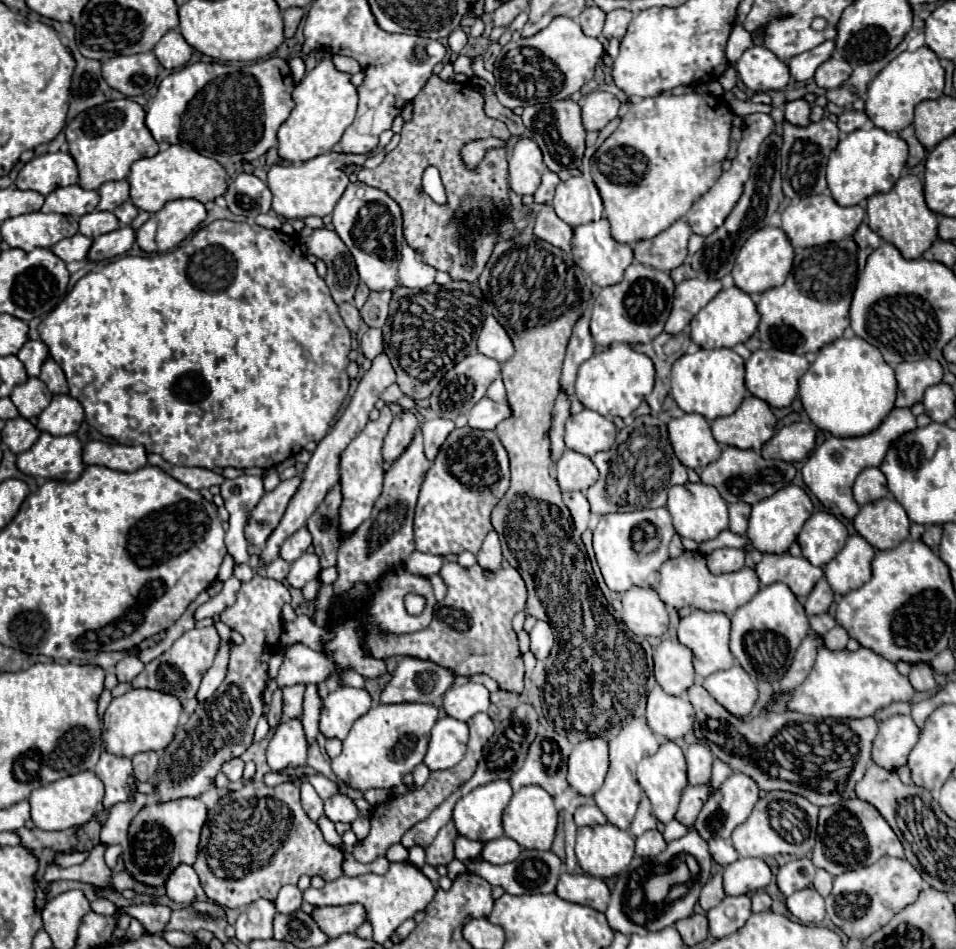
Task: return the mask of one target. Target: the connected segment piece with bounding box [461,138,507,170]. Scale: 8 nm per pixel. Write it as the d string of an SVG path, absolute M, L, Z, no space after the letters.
M499 138L471 140L471 142L463 144L463 148L461 148L463 164L465 164L467 168L475 170L475 168L481 164L481 160L483 160L483 156L485 156L487 150L491 150L491 148L501 148L501 146L505 146L505 144L507 144L507 142L505 142L505 140L499 140Z

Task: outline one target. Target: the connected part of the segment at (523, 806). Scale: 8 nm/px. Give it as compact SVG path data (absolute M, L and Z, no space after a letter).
M525 786L517 790L503 812L503 830L505 836L513 838L519 846L529 850L549 850L555 838L557 828L557 810L553 806L553 798L541 786Z

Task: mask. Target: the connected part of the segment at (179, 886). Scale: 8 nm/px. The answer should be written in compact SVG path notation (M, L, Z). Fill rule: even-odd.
M181 864L177 870L173 870L173 874L167 878L165 890L173 902L191 904L197 898L197 890L199 890L199 878L193 866Z

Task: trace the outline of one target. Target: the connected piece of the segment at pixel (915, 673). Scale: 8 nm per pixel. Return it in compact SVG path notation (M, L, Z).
M919 662L911 666L911 674L909 674L911 686L919 692L927 692L935 688L935 678L933 678L933 670L927 662Z

